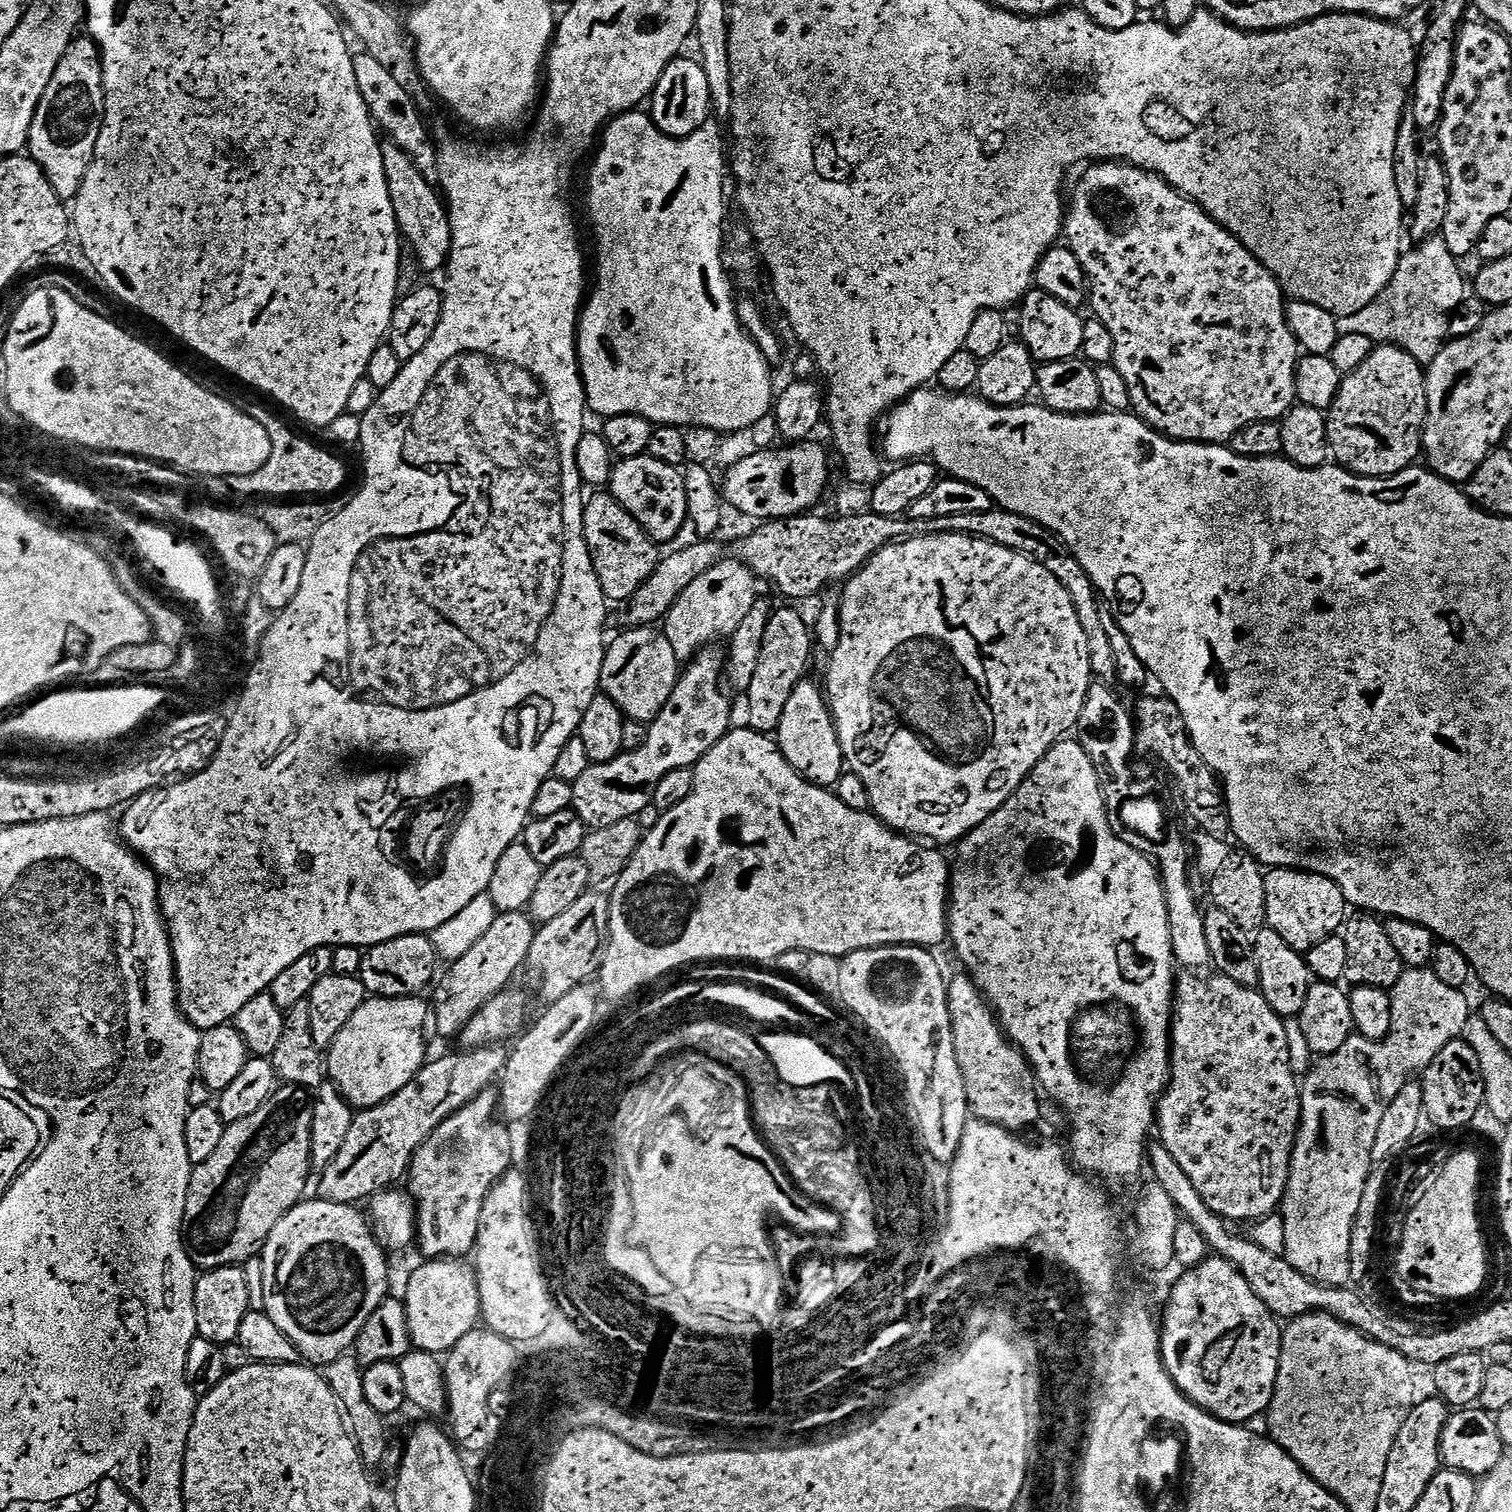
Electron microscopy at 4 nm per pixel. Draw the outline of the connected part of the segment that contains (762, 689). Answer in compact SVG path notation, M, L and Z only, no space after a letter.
M780 608L773 611L768 618L768 629L764 631L764 645L758 662L758 670L754 670L754 678L746 690L748 696L748 720L752 731L772 734L779 729L782 722L782 710L786 710L786 702L790 702L790 694L794 694L794 686L805 679L804 667L808 659L814 656L814 636L810 624L803 620L792 608Z

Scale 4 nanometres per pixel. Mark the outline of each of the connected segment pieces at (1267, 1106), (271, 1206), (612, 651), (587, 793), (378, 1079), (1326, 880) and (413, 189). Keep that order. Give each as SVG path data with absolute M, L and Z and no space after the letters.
M1184 974L1184 977L1177 979L1174 984L1174 999L1172 1001L1172 1066L1168 1087L1164 1095L1160 1097L1156 1106L1155 1127L1160 1128L1159 1143L1163 1144L1166 1150L1186 1170L1186 1178L1194 1182L1194 1190L1202 1194L1206 1206L1214 1210L1214 1214L1223 1216L1229 1222L1236 1220L1260 1220L1268 1216L1272 1211L1279 1209L1282 1204L1281 1197L1256 1196L1256 1183L1263 1178L1264 1172L1276 1172L1277 1189L1283 1190L1288 1186L1288 1169L1292 1162L1292 1150L1296 1143L1296 1131L1300 1123L1300 1090L1298 1076L1292 1073L1292 1052L1288 1049L1288 1032L1284 1029L1285 1021L1274 1010L1270 1010L1270 1002L1255 988L1247 988L1234 978L1211 974Z
M304 1118L297 1123L294 1134L286 1142L282 1142L282 1146L278 1146L278 1150L274 1150L274 1154L270 1154L270 1158L258 1170L258 1174L242 1202L242 1210L238 1214L236 1233L230 1238L228 1245L219 1253L219 1263L224 1266L244 1266L247 1265L247 1260L254 1259L267 1246L268 1239L276 1232L276 1227L288 1215L289 1219L295 1213L296 1205L305 1199L306 1193L304 1191L308 1188L308 1175L313 1175L313 1172L312 1122L311 1119Z
M632 626L627 630L629 632L622 633L613 644L611 641L607 645L600 688L603 695L623 710L629 721L651 722L662 706L666 706L666 698L670 698L682 668L674 654L674 646L670 646L663 631L652 626Z
M648 748L648 752L628 750L605 764L589 763L586 774L582 774L582 778L574 784L574 810L580 815L584 825L592 830L639 817L640 812L646 810L650 803L650 790L655 789L656 784L662 782L662 778L671 772L672 748L656 748L656 752L652 752L652 748Z
M378 996L365 999L364 1004L354 1010L354 1018L346 1022L336 1041L327 1049L326 1059L331 1083L348 1097L353 1109L373 1108L386 1102L391 1096L398 1094L402 1086L409 1084L424 1067L429 1055L428 1040L424 1037L427 1028L430 1028L430 1004L420 996Z
M1268 868L1266 886L1267 927L1278 930L1294 950L1307 954L1312 947L1337 935L1346 923L1346 901L1342 890L1329 876L1299 868Z
M392 142L384 148L384 169L390 198L394 202L394 214L400 227L401 237L416 251L420 264L428 272L436 272L448 263L448 254L452 250L452 231L448 221L448 210L441 193L434 187L427 175L421 172L415 160Z

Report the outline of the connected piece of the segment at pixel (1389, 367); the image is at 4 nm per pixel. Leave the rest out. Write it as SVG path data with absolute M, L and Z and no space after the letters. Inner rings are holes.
M1395 344L1373 347L1372 353L1353 372L1343 377L1340 392L1336 396L1328 418L1328 446L1339 467L1355 472L1357 476L1393 476L1413 467L1422 456L1425 413L1428 411L1428 382L1425 365L1397 348ZM1400 408L1408 408L1408 417L1399 420Z

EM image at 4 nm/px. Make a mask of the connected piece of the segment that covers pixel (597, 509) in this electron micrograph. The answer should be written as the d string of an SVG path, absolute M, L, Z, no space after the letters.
M611 494L589 498L584 508L582 544L590 550L596 577L600 579L600 586L608 598L632 596L658 563L658 556L655 556L657 541L641 528Z

